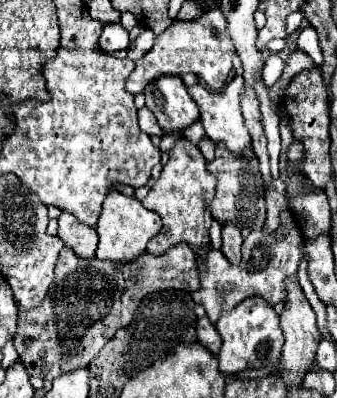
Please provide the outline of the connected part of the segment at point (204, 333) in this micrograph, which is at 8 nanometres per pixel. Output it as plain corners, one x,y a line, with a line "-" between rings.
201,317
201,319
197,321
197,339
199,339
199,343
203,343
211,353
215,353
215,355
219,353
219,349
221,349
221,337
219,337
215,325
213,325
207,317

